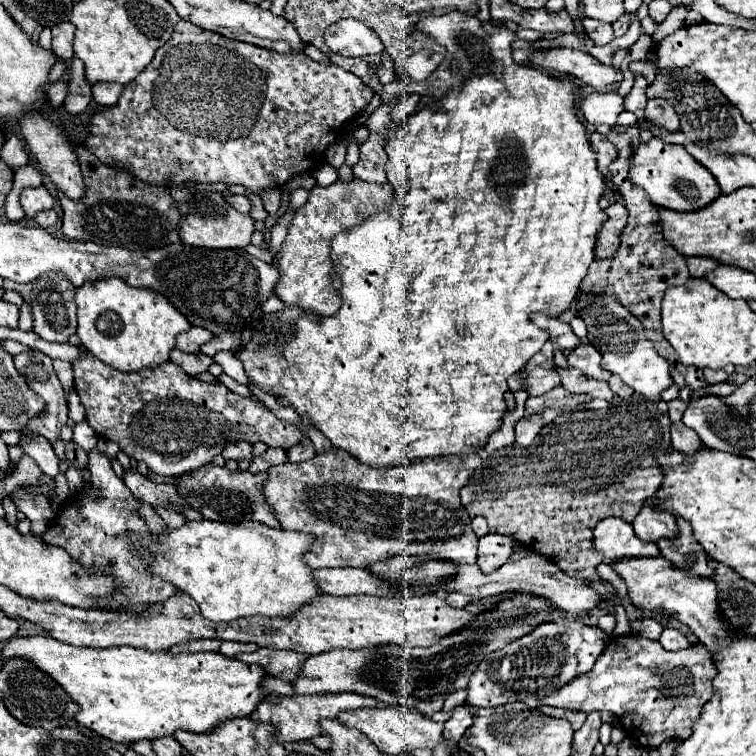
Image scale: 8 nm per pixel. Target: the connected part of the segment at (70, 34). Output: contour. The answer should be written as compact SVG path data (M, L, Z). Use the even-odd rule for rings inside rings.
M60 23L56 27L52 27L52 53L62 59L62 61L70 61L74 51L72 51L72 39L74 39L74 25L68 23Z

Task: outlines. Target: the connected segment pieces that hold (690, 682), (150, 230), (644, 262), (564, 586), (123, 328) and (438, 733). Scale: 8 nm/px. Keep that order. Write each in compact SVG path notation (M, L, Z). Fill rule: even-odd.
M626 635L626 637L614 637L608 643L608 649L596 659L596 665L592 671L574 677L568 685L562 685L556 689L556 693L550 693L546 697L540 697L544 705L562 707L562 709L574 709L574 711L610 711L618 717L620 725L624 727L626 735L634 739L640 747L656 749L664 739L678 737L686 739L692 735L692 723L696 717L700 717L702 707L712 697L712 679L716 677L716 667L712 665L710 651L704 649L702 643L696 643L684 651L670 653L664 651L664 647L658 641L650 641L640 635Z
M78 145L76 157L84 175L86 191L78 201L58 191L62 205L62 235L70 241L96 241L98 245L120 245L128 251L148 251L180 243L178 221L180 211L174 207L170 187L150 185L134 175L120 173L104 165L84 145Z
M630 127L622 135L610 131L608 141L618 151L618 157L608 167L608 173L612 175L612 185L622 195L624 207L628 209L630 217L628 217L628 227L624 229L624 233L620 237L622 243L620 243L620 249L616 253L616 257L610 259L610 261L596 259L590 265L588 275L584 277L584 281L580 285L578 297L588 301L588 295L594 295L594 293L596 295L616 295L622 301L622 305L628 307L642 321L644 333L654 343L654 349L658 351L658 355L662 355L670 365L676 365L676 369L686 377L686 383L692 389L702 389L702 387L706 387L706 383L702 379L702 371L696 369L696 367L680 365L680 361L676 361L676 351L668 345L668 341L662 335L660 309L662 309L664 291L668 287L674 287L674 285L684 285L690 279L690 273L688 273L684 255L676 253L676 249L672 249L672 245L668 245L668 241L664 241L664 235L660 233L660 227L658 227L660 215L656 213L656 205L652 201L648 201L648 195L638 185L632 185L632 181L628 181L632 151L636 151L638 145L640 145L640 129Z
M530 553L522 559L510 559L506 565L502 565L498 571L484 575L480 573L478 565L462 565L458 575L452 577L452 581L446 587L448 591L440 591L436 593L438 597L446 599L446 595L450 591L458 591L464 595L472 595L472 597L490 597L490 595L510 595L510 593L530 593L534 597L542 597L546 601L550 601L552 605L568 611L568 613L586 613L594 607L598 607L598 603L602 601L592 587L586 587L582 583L578 583L576 577L566 575L564 571L558 571L558 567L548 561L544 555L540 553Z
M118 277L90 281L76 289L76 305L82 345L102 363L124 373L166 363L168 353L174 349L176 335L192 327L166 297L160 297L154 289L132 289Z
M390 705L390 707L382 707L382 709L344 711L344 713L340 713L338 721L346 727L356 727L368 739L372 739L372 743L376 743L382 753L390 753L390 755L406 753L406 751L414 751L414 749L434 749L438 743L444 741L442 723L436 723L430 717L426 717L418 711L412 711L404 705L402 707Z

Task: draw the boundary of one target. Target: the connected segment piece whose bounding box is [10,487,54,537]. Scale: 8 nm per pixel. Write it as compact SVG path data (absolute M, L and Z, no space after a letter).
M26 487L14 489L10 497L16 503L18 511L22 511L30 519L30 523L32 523L30 533L40 537L48 529L48 525L52 523L52 517L54 517L50 501L42 495L30 495Z

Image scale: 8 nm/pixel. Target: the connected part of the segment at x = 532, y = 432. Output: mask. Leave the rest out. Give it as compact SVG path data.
M530 415L530 417L524 417L516 423L516 445L520 447L528 447L534 437L540 433L540 429L544 427L544 421L540 415Z

